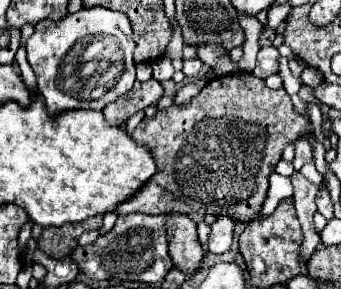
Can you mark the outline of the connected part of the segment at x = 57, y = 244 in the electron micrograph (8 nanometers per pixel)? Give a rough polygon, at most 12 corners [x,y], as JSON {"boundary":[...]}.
{"boundary":[[103,215],[60,228],[44,228],[38,240],[52,258],[78,246],[82,232],[101,228]]}

